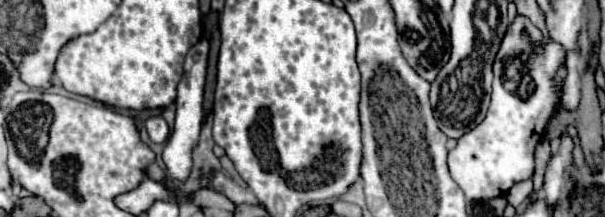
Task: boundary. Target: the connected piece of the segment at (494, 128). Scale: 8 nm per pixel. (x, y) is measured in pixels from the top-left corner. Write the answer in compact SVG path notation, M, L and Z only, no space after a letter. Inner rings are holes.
M517 16L511 24L511 30L505 34L493 64L495 78L487 116L475 130L461 136L457 140L457 146L449 152L451 178L469 200L489 200L505 196L513 184L533 176L535 144L543 136L545 124L555 112L555 90L551 76L555 74L555 68L565 62L565 52L563 48L559 48L559 44L551 42L547 44L543 54L535 54L529 46L529 40L521 38L523 28L527 28L533 42L539 40L539 30L531 26L529 20ZM511 62L519 62L519 70L509 68ZM513 80L533 80L533 90L525 96L517 90L507 90L505 84L513 84Z

